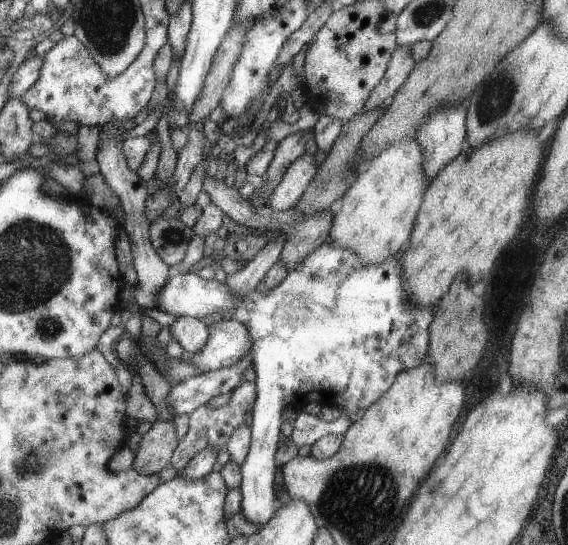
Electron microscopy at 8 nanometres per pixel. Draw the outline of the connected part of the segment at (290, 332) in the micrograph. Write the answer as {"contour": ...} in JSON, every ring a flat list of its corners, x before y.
{"contour":[[410,240,396,257,388,258,378,266,364,266,359,254,324,243,294,270,290,270,276,288,266,292,256,287,246,294,234,294,226,282,205,280,196,271,174,271,166,280,161,294,158,294,156,309,162,312,199,319,212,314,226,314,230,319,245,323,254,340,251,350,257,397,250,422,251,448,247,460,241,466,243,478,239,489,242,492,240,511,248,522,259,529,271,521,278,508,274,456,279,448,280,435,284,434,284,408,299,410,308,406,308,402,318,402,335,406,350,417,350,422,358,422,367,408,390,390,402,370,418,368,428,358,430,326,435,320,436,307,413,303,406,294,406,288,402,288,404,270,400,258,408,246]]}

